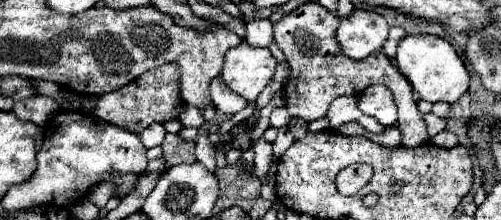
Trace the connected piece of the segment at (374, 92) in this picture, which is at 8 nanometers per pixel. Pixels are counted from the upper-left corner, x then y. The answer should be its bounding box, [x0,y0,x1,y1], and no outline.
[357,84,397,126]

